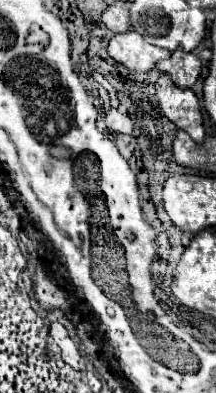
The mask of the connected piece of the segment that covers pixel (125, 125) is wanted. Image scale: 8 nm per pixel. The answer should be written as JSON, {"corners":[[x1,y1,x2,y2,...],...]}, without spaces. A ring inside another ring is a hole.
{"corners":[[110,109,110,113,106,115,106,127,116,133,132,133,130,117,120,109]]}

